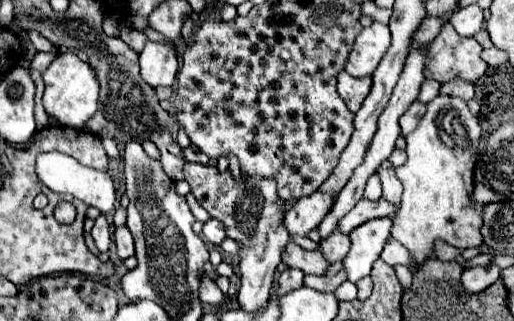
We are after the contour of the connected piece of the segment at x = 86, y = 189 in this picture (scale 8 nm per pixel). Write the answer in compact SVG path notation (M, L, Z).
M50 151L44 155L38 155L38 163L36 163L36 173L40 177L40 181L54 193L70 193L72 197L84 201L90 207L96 207L100 213L112 213L114 211L114 203L116 203L116 193L112 187L112 179L108 173L92 169L92 167L84 167L82 163L78 163L76 159L72 159L70 155L58 153L58 151Z

